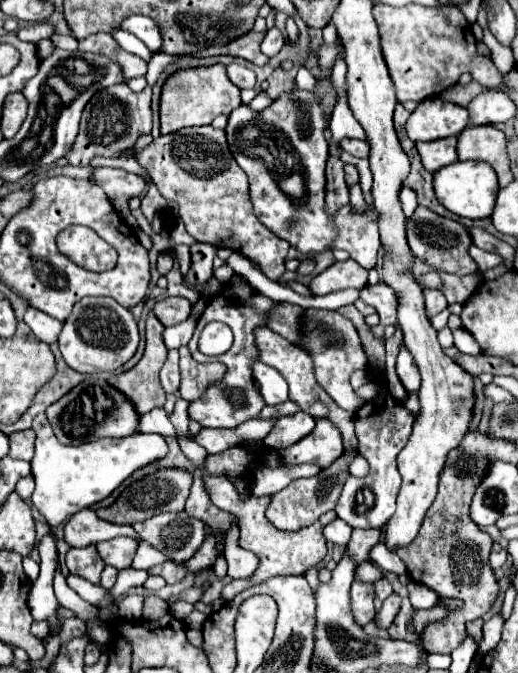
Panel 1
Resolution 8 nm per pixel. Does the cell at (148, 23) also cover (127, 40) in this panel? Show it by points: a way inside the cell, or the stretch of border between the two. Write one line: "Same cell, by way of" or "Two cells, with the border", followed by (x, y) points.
Two cells, with the border (121, 28), (138, 37), (140, 41), (143, 41), (153, 54)

